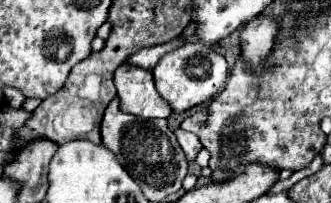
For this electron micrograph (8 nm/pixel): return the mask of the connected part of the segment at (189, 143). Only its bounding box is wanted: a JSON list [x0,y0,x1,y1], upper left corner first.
[174,128,202,160]

